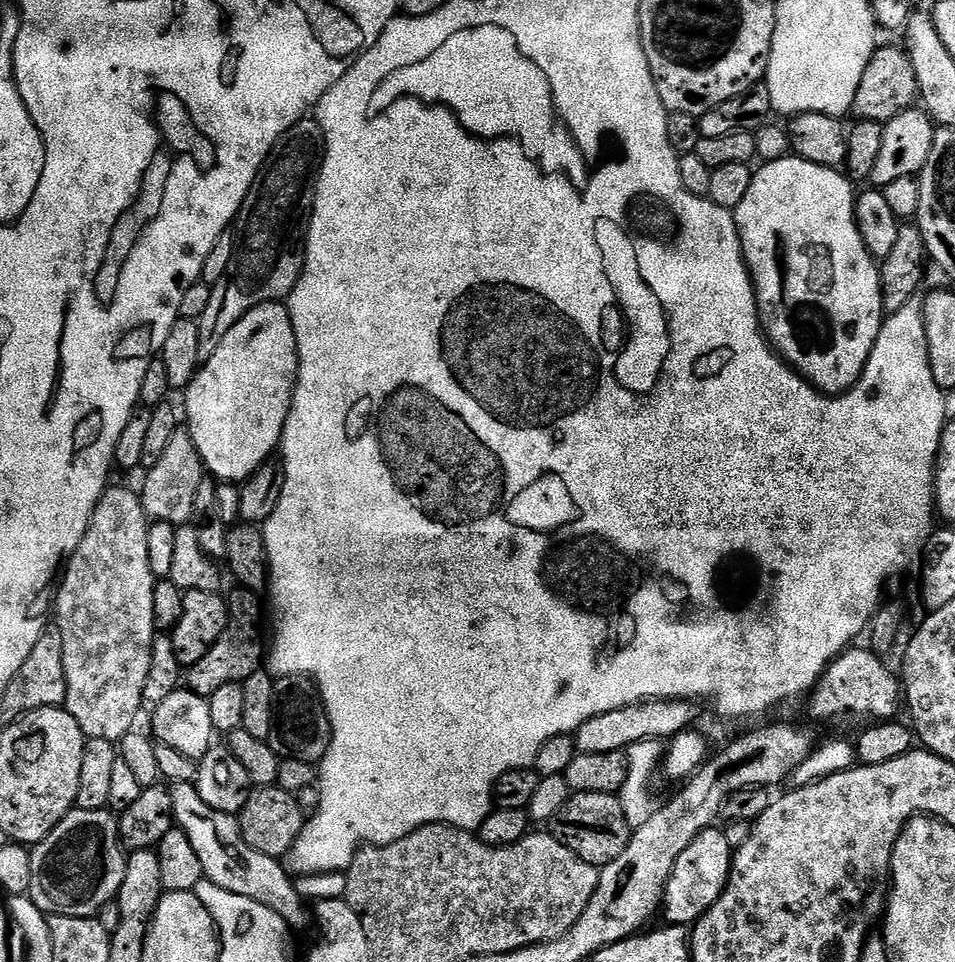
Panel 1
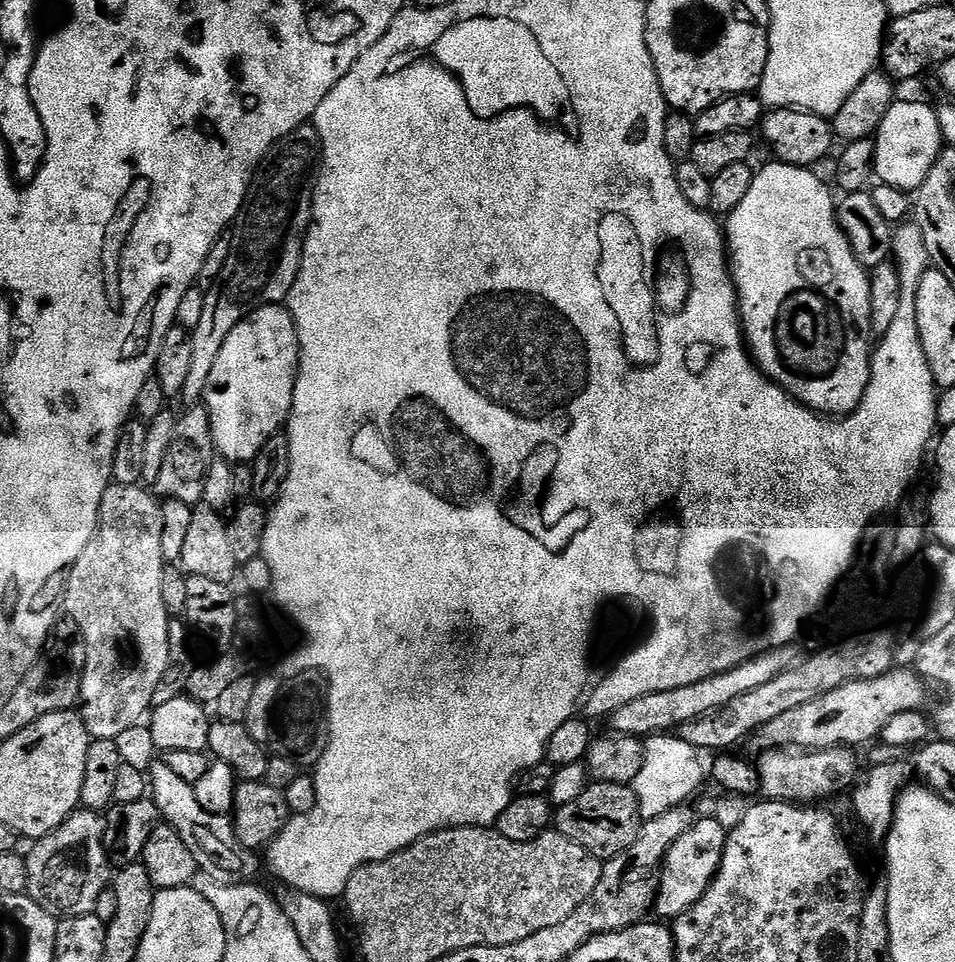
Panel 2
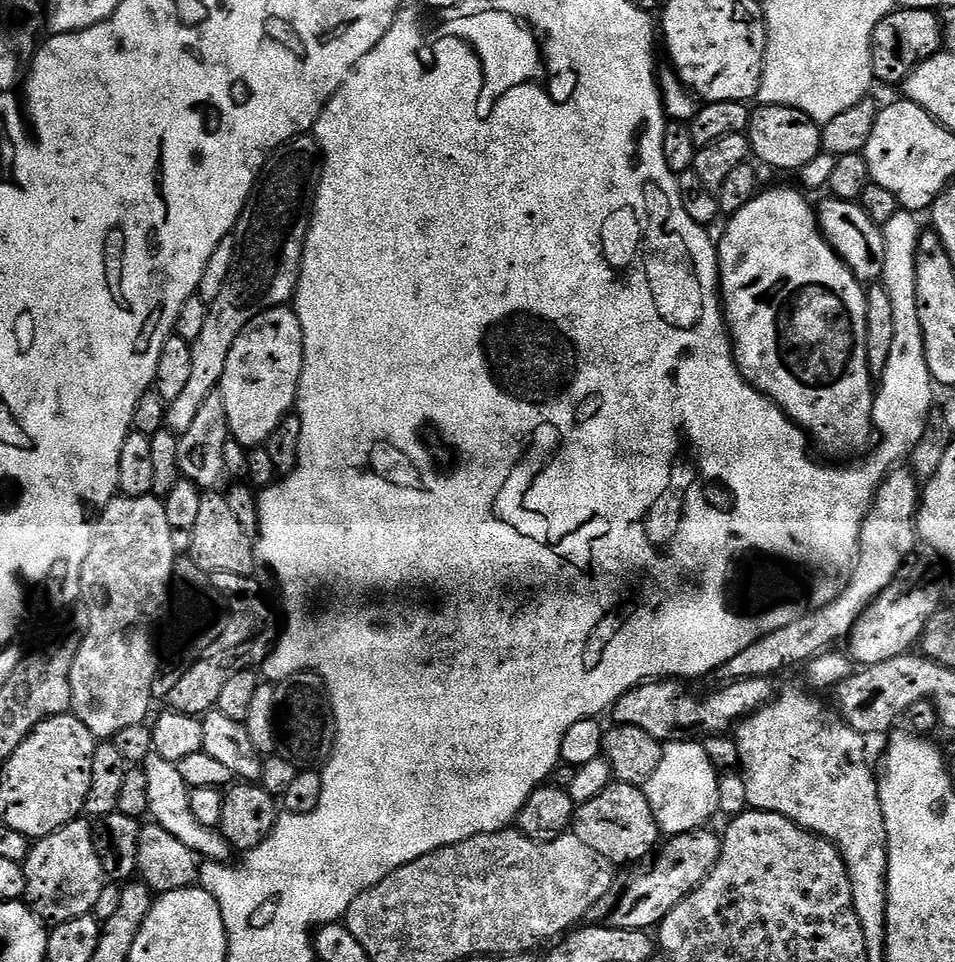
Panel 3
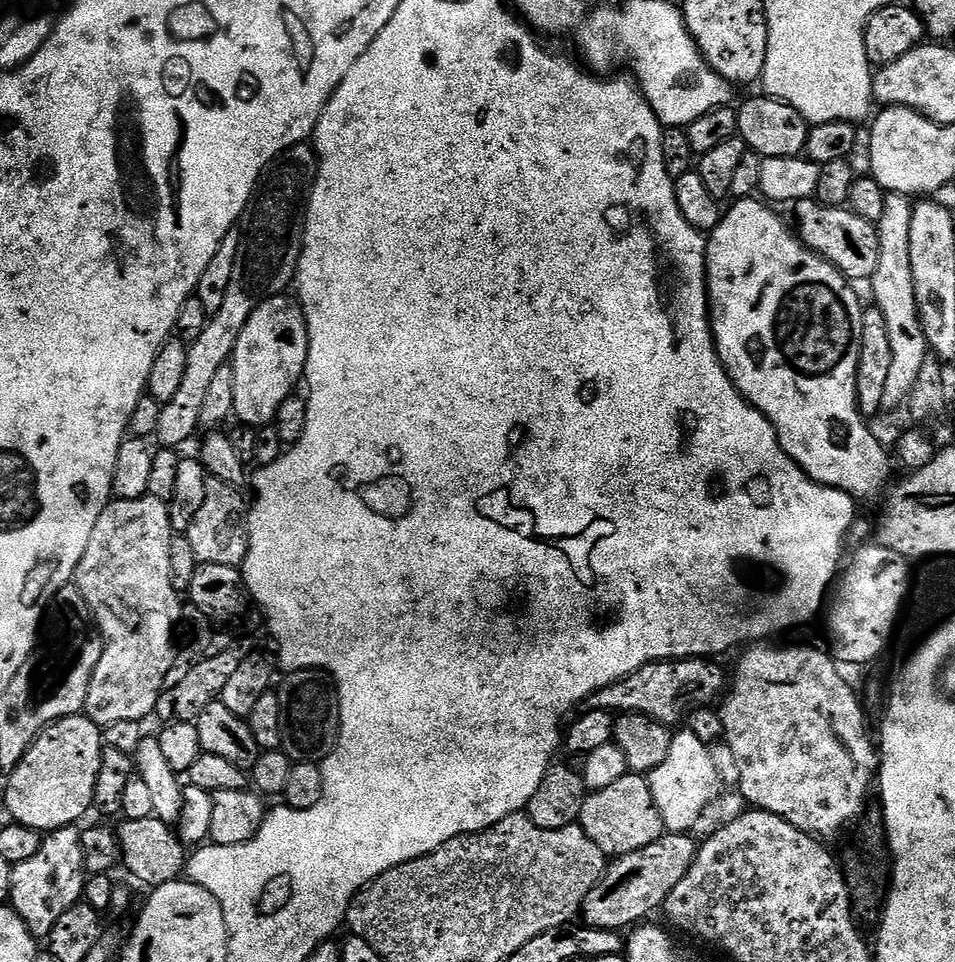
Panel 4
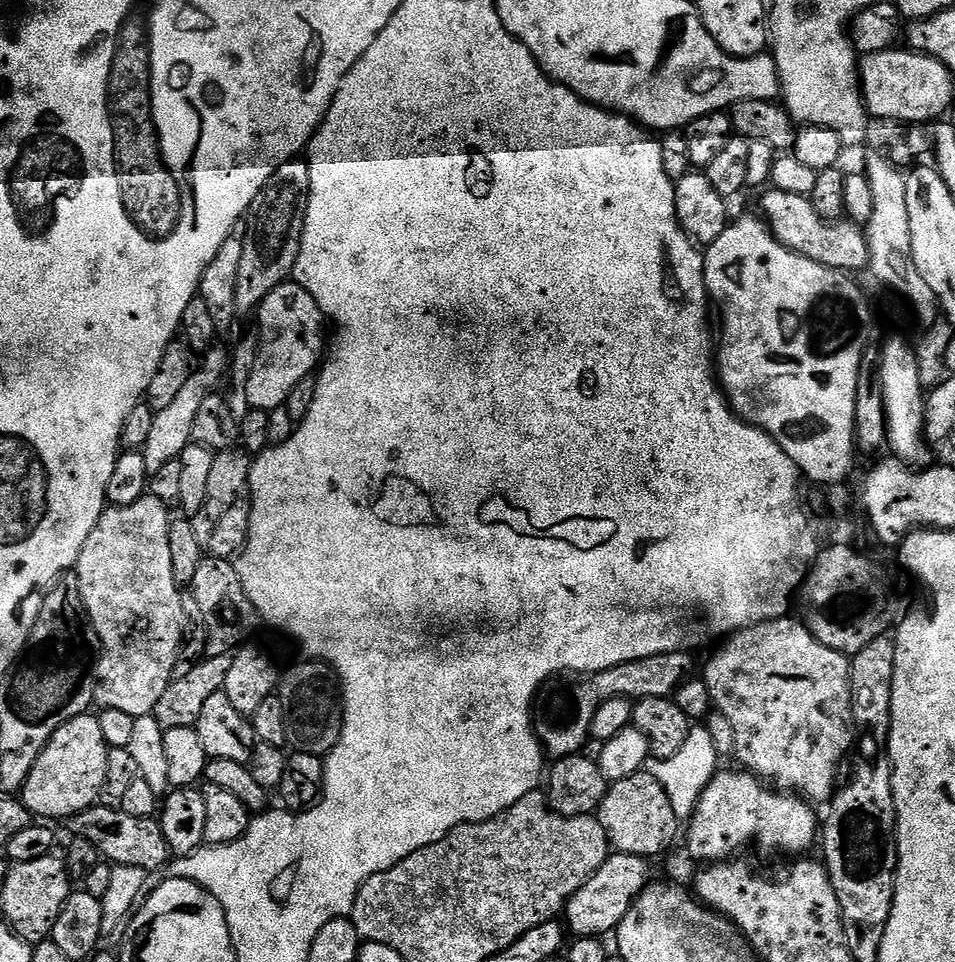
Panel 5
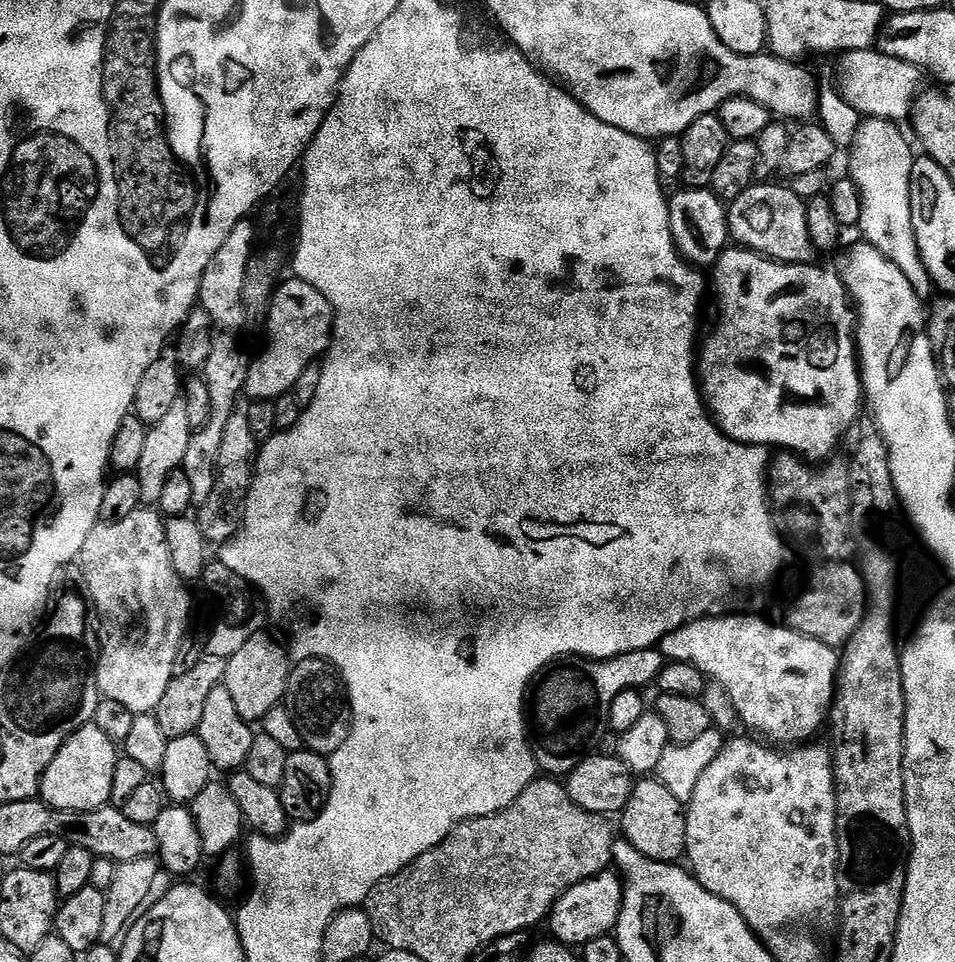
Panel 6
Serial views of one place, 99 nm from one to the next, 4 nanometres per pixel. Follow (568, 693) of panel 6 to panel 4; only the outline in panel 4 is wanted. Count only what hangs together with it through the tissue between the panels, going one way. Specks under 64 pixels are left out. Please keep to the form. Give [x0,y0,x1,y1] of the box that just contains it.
[595,656,726,726]

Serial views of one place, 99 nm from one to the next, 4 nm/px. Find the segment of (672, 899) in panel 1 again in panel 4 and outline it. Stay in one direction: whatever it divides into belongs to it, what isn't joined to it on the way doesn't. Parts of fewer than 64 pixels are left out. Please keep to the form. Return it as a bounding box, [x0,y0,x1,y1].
[582,832,698,930]

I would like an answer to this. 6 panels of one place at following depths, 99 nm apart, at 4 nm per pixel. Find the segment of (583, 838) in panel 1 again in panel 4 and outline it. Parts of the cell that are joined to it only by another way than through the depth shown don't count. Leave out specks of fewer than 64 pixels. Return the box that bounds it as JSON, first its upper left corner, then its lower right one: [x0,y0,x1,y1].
[578,774,666,858]

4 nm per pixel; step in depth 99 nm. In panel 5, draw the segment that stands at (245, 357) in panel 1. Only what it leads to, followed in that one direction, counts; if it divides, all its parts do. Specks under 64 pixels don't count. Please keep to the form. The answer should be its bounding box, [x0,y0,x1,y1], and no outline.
[242,282,326,413]

